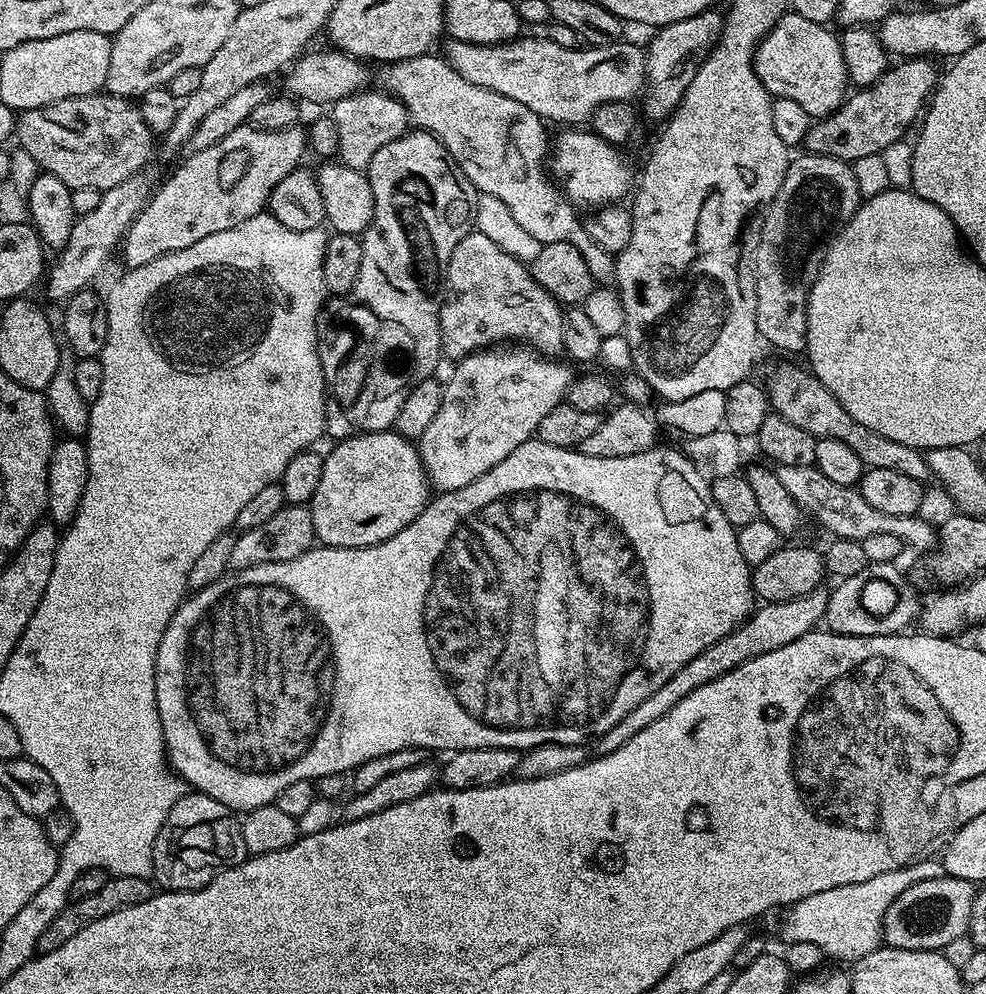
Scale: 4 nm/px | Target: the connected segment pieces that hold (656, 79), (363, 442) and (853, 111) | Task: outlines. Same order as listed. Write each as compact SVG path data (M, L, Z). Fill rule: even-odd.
M709 10L702 14L694 14L694 18L682 18L682 22L663 25L657 31L660 33L646 44L644 75L647 88L643 97L644 116L646 114L652 120L664 122L672 115L672 111L682 102L682 94L686 86L694 82L694 74L698 74L698 66L702 66L708 53L720 43L724 17L723 11Z
M395 430L358 432L337 440L326 452L322 479L310 501L314 534L329 548L369 548L398 534L430 499L419 447Z
M928 58L905 59L898 63L900 65L897 68L896 65L889 67L878 83L871 84L869 88L853 91L832 115L817 119L806 134L803 147L813 156L829 156L853 162L867 155L881 154L891 144L901 143L905 139L904 131L921 119L938 83L938 71L936 72L931 62L933 61Z

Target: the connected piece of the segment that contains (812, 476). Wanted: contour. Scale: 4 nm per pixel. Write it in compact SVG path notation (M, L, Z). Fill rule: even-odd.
M779 466L775 469L778 481L782 482L788 494L792 495L800 507L810 517L813 516L833 537L842 540L859 540L868 542L871 536L893 536L904 544L909 544L918 551L927 553L936 547L938 532L930 522L918 515L899 516L898 514L882 514L875 506L870 506L866 498L855 487L838 486L838 482L830 482L826 474L822 474L815 466Z

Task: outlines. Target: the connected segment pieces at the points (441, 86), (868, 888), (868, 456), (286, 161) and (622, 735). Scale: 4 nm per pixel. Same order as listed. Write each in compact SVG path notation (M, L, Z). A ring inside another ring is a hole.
M429 54L415 56L409 60L394 60L383 65L380 72L379 87L391 94L408 109L411 123L417 129L434 133L446 146L446 150L454 158L454 162L470 178L477 193L500 199L514 214L514 219L534 238L538 238L541 246L554 242L570 242L574 250L578 250L586 258L586 270L590 270L593 281L597 285L615 285L616 258L607 252L594 238L590 238L583 219L579 220L577 209L569 204L564 193L554 183L546 161L550 156L550 136L545 121L541 120L534 110L526 110L522 102L514 102L514 98L502 98L502 94L494 94L494 90L486 90L482 86L474 86L448 65L443 55Z
M921 858L914 864L908 864L905 868L890 870L886 874L874 874L874 878L866 878L866 882L854 882L846 886L834 886L834 890L821 890L819 894L810 894L810 898L799 900L796 904L787 909L788 917L784 920L784 940L787 943L794 942L814 942L818 950L824 952L825 957L836 960L849 960L855 962L866 958L875 948L881 947L884 938L884 919L886 910L910 886L914 886L923 880L933 880L934 877L941 875L942 868L936 864L932 858Z
M780 364L769 374L766 391L768 403L775 415L786 418L786 422L806 430L806 434L815 436L817 440L838 438L838 442L850 446L850 450L854 450L854 454L862 458L865 469L898 470L898 474L906 474L921 482L929 479L925 453L921 449L902 446L902 442L893 442L875 430L862 426L862 422L857 422L845 410L842 402L838 402L838 398L834 398L834 394L830 394L830 390L826 390L826 386L822 386L822 382L818 382L818 378L811 371L801 368L795 368L792 364Z
M247 122L206 150L185 155L185 160L173 170L172 177L160 189L157 187L151 193L147 204L123 236L125 265L128 268L146 266L146 262L154 262L154 258L162 258L162 254L186 250L186 246L194 246L194 242L202 242L206 234L218 234L218 230L230 230L230 226L238 226L246 222L246 218L254 218L267 209L274 186L278 186L278 182L286 178L286 174L301 167L303 160L300 159L304 152L306 153L306 132L303 127L266 130L254 128Z
M821 586L815 588L810 594L802 598L794 598L790 602L761 603L743 624L730 634L726 634L726 638L718 638L718 642L714 642L714 646L706 646L706 650L702 650L698 658L690 658L690 662L686 662L686 666L682 666L682 670L678 670L678 674L674 674L674 678L670 678L666 686L658 686L654 694L650 694L650 697L646 698L641 705L630 710L630 713L626 714L616 726L604 732L604 735L597 739L596 744L599 748L597 751L604 755L618 750L619 746L624 745L630 738L634 738L639 731L662 718L662 714L674 710L674 706L678 706L682 698L694 694L698 686L706 686L706 682L714 682L714 678L722 678L722 674L742 666L749 658L770 654L770 650L778 650L778 646L790 646L790 642L813 631L823 621L829 595L829 589Z

